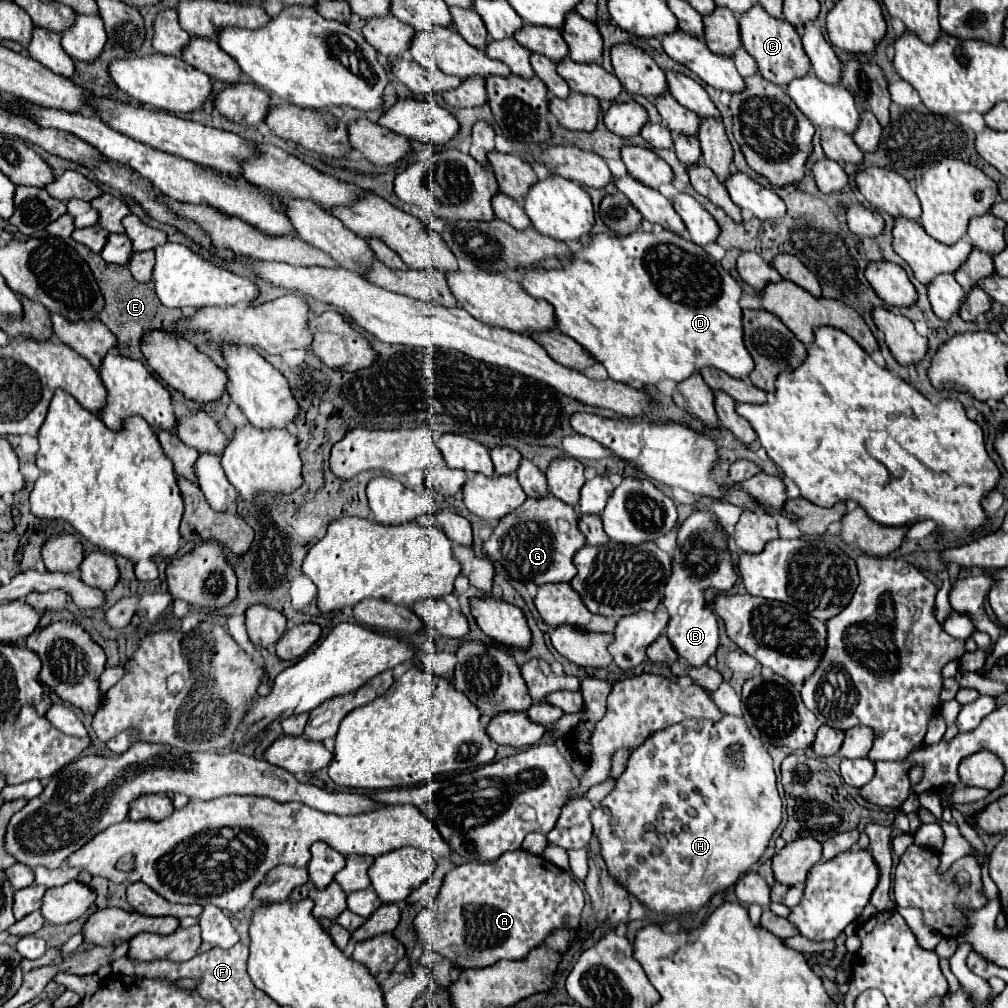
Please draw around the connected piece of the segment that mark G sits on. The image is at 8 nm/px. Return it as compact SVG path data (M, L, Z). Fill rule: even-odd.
M553 495L543 499L527 499L521 507L507 513L493 529L489 541L483 543L483 553L499 561L511 579L521 585L535 583L569 583L575 577L573 555L585 545L583 535L577 531L577 513Z

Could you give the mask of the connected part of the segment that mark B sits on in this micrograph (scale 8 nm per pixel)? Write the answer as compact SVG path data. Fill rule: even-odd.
M693 511L677 531L677 549L673 575L665 587L663 603L669 611L667 637L677 655L691 667L701 667L715 653L719 645L719 625L713 611L705 611L703 589L713 587L717 591L729 591L737 573L733 569L733 555L727 547L727 537L713 513Z

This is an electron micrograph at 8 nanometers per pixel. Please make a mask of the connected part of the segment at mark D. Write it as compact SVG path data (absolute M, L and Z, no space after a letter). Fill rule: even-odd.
M661 231L659 235L653 233L631 233L627 237L613 237L613 235L595 235L591 237L591 243L587 247L583 247L581 251L577 251L573 255L573 259L557 271L543 271L543 269L527 269L523 279L521 279L523 289L537 297L537 299L545 299L555 307L555 317L557 317L557 325L559 329L573 337L579 345L583 345L587 351L591 351L591 355L605 365L607 373L611 379L621 381L621 383L635 383L635 385L656 385L659 391L674 391L679 381L685 381L687 377L691 377L693 373L701 371L703 367L715 367L721 369L725 373L729 373L735 379L747 379L747 375L753 369L753 359L749 355L749 351L745 349L743 343L743 313L739 307L739 299L741 299L741 287L739 283L717 263L713 263L711 255L705 253L699 245L673 235L671 231Z

